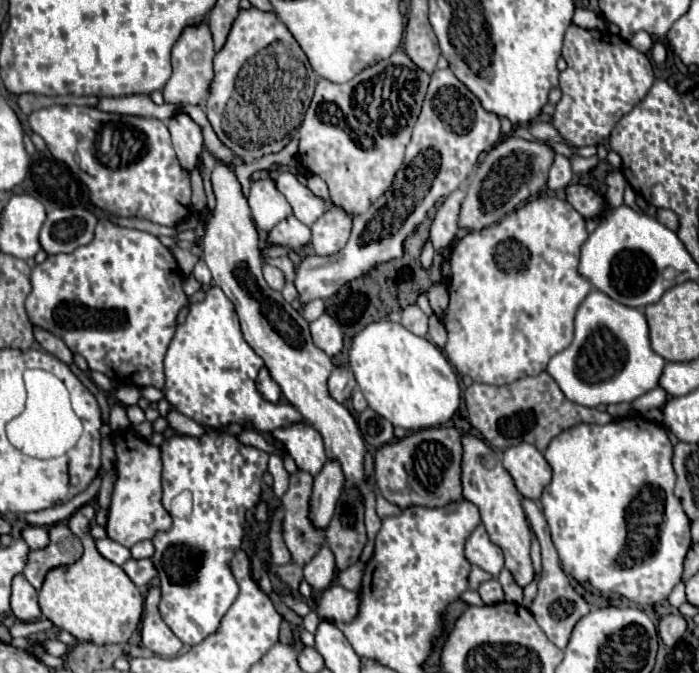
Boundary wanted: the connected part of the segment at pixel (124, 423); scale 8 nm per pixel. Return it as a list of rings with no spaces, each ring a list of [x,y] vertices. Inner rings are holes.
[[[119,403],[114,404],[109,415],[109,424],[113,432],[130,426],[130,421],[124,406]]]

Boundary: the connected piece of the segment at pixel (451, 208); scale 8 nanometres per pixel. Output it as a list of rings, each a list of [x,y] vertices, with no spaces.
[[[458,189],[450,193],[446,201],[440,205],[430,227],[430,241],[434,245],[434,251],[442,251],[452,243],[458,231],[458,213],[460,213],[462,201],[464,201],[464,191]]]

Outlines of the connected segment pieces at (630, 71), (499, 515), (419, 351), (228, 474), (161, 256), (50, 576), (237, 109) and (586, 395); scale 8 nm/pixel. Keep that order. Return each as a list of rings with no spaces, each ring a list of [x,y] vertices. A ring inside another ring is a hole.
[[[574,23],[566,31],[562,57],[566,59],[566,69],[560,73],[562,99],[552,115],[554,129],[574,147],[608,141],[618,119],[640,103],[654,83],[648,57],[608,29],[590,31]]]
[[[464,433],[462,435],[462,489],[464,497],[472,501],[482,515],[482,525],[486,527],[490,539],[502,547],[506,557],[506,567],[512,571],[520,587],[534,579],[534,569],[530,561],[530,539],[532,531],[522,509],[522,495],[518,493],[512,475],[504,469],[498,453],[488,447],[480,437]]]
[[[386,319],[386,321],[376,321],[376,323],[366,325],[360,333],[354,335],[348,361],[354,373],[354,379],[360,391],[364,393],[368,405],[374,411],[378,411],[378,415],[388,419],[394,427],[402,427],[410,431],[438,427],[450,421],[452,415],[458,411],[460,387],[458,387],[458,379],[456,379],[452,365],[448,363],[444,353],[434,343],[430,343],[426,337],[418,337],[406,331],[406,327],[402,327],[400,323]]]
[[[208,429],[206,435],[202,437],[170,437],[160,445],[162,449],[162,503],[166,509],[170,509],[172,497],[188,489],[192,493],[192,513],[184,519],[174,519],[170,531],[158,533],[152,541],[156,547],[156,553],[152,557],[158,577],[160,577],[160,589],[162,589],[162,601],[158,605],[162,621],[172,629],[172,633],[188,645],[196,645],[206,635],[214,633],[218,629],[218,623],[222,615],[228,611],[230,603],[234,603],[238,595],[238,585],[234,583],[234,575],[230,575],[230,565],[228,561],[234,557],[234,551],[240,549],[242,537],[244,537],[244,513],[248,509],[254,509],[260,491],[262,491],[262,475],[268,469],[268,453],[258,451],[254,447],[246,447],[238,443],[236,437],[228,433],[220,433],[220,445],[218,441],[218,431]]]
[[[100,219],[94,239],[72,253],[50,255],[32,271],[32,291],[26,299],[26,313],[34,327],[46,329],[60,337],[72,353],[82,355],[92,371],[100,371],[110,379],[138,387],[164,387],[164,355],[174,335],[176,317],[188,297],[182,291],[182,273],[168,247],[158,237],[114,225]]]
[[[82,505],[70,519],[68,527],[82,539],[84,553],[72,565],[60,565],[46,573],[42,589],[38,591],[40,611],[58,629],[72,633],[78,641],[86,643],[124,643],[138,629],[144,609],[144,597],[122,567],[104,559],[88,529],[94,519],[92,505]]]
[[[256,7],[242,9],[232,25],[226,45],[222,47],[222,51],[214,55],[214,79],[210,83],[210,91],[208,91],[210,95],[206,97],[204,111],[218,139],[236,157],[244,161],[260,159],[268,153],[278,153],[296,135],[304,119],[306,107],[310,105],[310,99],[314,95],[314,83],[316,83],[316,77],[310,73],[306,53],[300,49],[298,41],[288,31],[288,27],[276,17],[276,13],[260,11]]]
[[[594,289],[586,295],[576,313],[576,333],[570,347],[554,355],[548,373],[562,393],[578,405],[598,407],[630,403],[658,385],[666,361],[652,351],[648,323],[640,309],[626,307],[606,293]]]

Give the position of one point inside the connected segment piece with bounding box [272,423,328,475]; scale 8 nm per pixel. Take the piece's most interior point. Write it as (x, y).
(304, 445)

